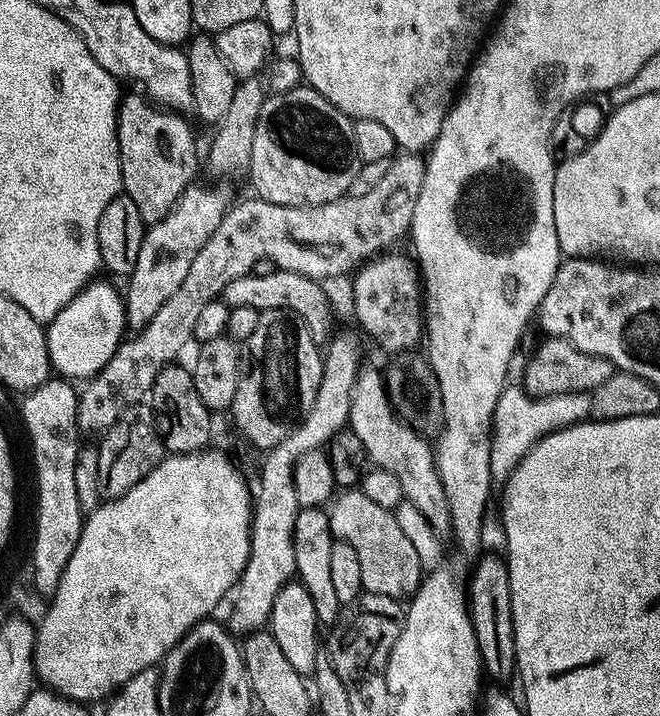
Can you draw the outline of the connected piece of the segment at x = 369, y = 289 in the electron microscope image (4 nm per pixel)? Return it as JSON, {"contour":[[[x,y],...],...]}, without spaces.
{"contour":[[[380,254],[367,261],[355,273],[356,281],[352,284],[352,308],[356,311],[356,320],[359,331],[365,337],[368,336],[384,352],[391,354],[408,354],[413,351],[416,343],[421,343],[422,333],[425,331],[422,319],[422,281],[418,271],[418,265],[411,255],[388,256],[392,254]]]}

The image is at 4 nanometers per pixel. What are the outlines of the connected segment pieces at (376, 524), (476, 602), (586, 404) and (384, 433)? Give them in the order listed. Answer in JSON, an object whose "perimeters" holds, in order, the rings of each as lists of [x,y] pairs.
{"perimeters":[[[[344,490],[331,501],[327,514],[333,537],[342,542],[350,542],[358,554],[365,592],[382,594],[401,602],[416,593],[420,581],[426,575],[426,569],[420,565],[413,544],[398,527],[396,517],[389,509],[370,502],[370,498],[358,490]]],[[[481,555],[475,561],[476,569],[466,580],[466,600],[468,614],[472,617],[474,634],[480,651],[483,671],[493,676],[493,681],[513,679],[516,672],[516,643],[514,642],[514,622],[512,621],[512,591],[508,561],[503,555]]],[[[506,386],[498,398],[498,406],[494,406],[492,415],[492,445],[490,446],[490,474],[493,481],[503,482],[522,462],[522,458],[543,436],[569,428],[572,424],[581,423],[590,417],[590,395],[586,392],[574,394],[550,394],[549,396],[531,396],[523,387]]],[[[361,367],[350,398],[348,428],[358,434],[358,442],[362,442],[365,457],[372,460],[375,467],[390,470],[390,474],[398,477],[405,501],[422,510],[423,517],[426,522],[430,522],[433,530],[438,534],[451,533],[450,506],[446,502],[446,490],[442,490],[442,482],[438,478],[433,445],[415,428],[404,423],[392,409],[392,401],[388,399],[388,386],[381,369]]]]}

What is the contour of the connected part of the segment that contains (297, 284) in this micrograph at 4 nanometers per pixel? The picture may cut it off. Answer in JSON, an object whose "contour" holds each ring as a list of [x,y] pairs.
{"contour":[[[273,270],[267,275],[249,274],[242,278],[234,278],[234,282],[226,282],[222,299],[229,308],[250,306],[257,308],[261,313],[268,308],[286,308],[303,320],[317,342],[324,342],[333,331],[332,304],[328,301],[324,288],[325,285],[321,281],[311,280],[302,274]]]}

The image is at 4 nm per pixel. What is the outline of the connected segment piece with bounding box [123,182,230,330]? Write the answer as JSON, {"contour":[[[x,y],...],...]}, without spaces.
{"contour":[[[199,182],[184,189],[178,202],[158,223],[151,225],[142,238],[142,250],[138,250],[138,262],[127,277],[128,292],[123,293],[124,322],[129,329],[139,330],[158,314],[158,309],[166,303],[166,298],[182,286],[186,274],[190,274],[190,262],[198,258],[198,250],[206,246],[210,234],[218,230],[224,213],[230,207],[230,199],[224,192],[215,192]]]}

